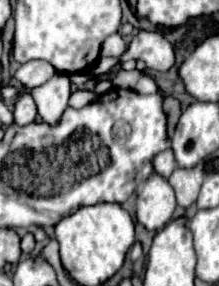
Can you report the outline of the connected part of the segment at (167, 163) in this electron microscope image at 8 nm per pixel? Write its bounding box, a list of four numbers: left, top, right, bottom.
[152,148,176,178]

